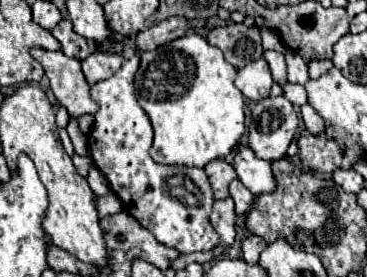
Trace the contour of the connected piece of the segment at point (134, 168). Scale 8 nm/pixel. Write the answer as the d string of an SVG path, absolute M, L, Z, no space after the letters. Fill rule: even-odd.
M130 53L110 79L90 87L90 95L98 103L98 113L88 135L88 153L124 207L152 231L158 243L176 249L180 255L212 251L218 247L218 233L210 225L214 197L204 169L160 165L149 155L154 134L148 115L136 101L134 77L138 63L138 55Z

